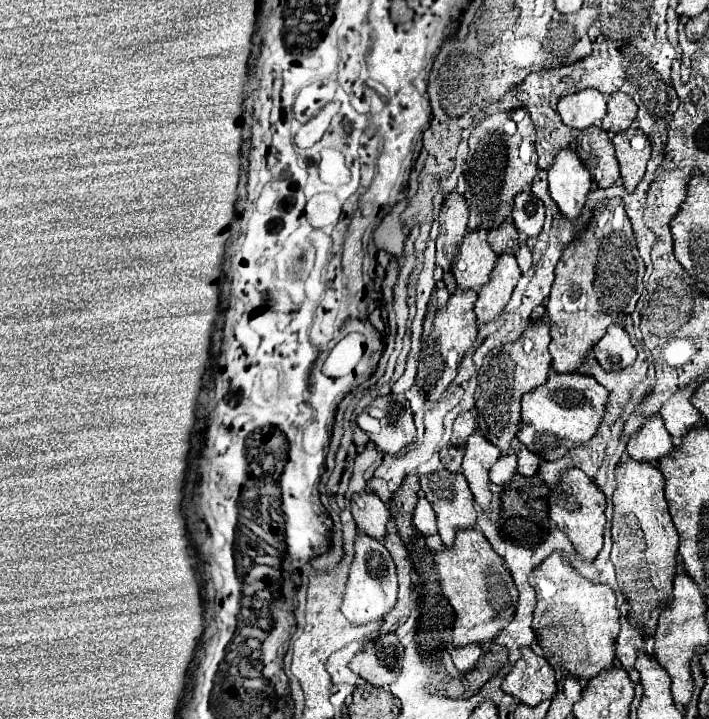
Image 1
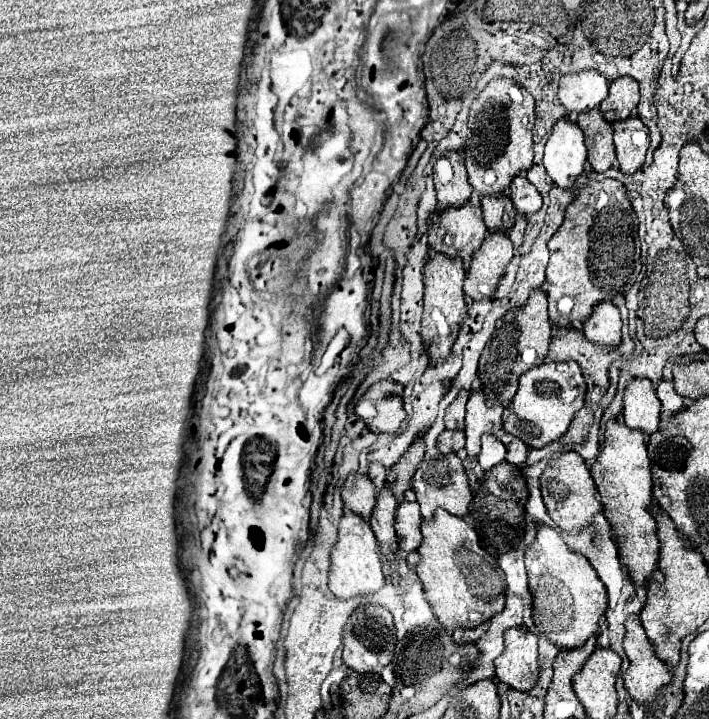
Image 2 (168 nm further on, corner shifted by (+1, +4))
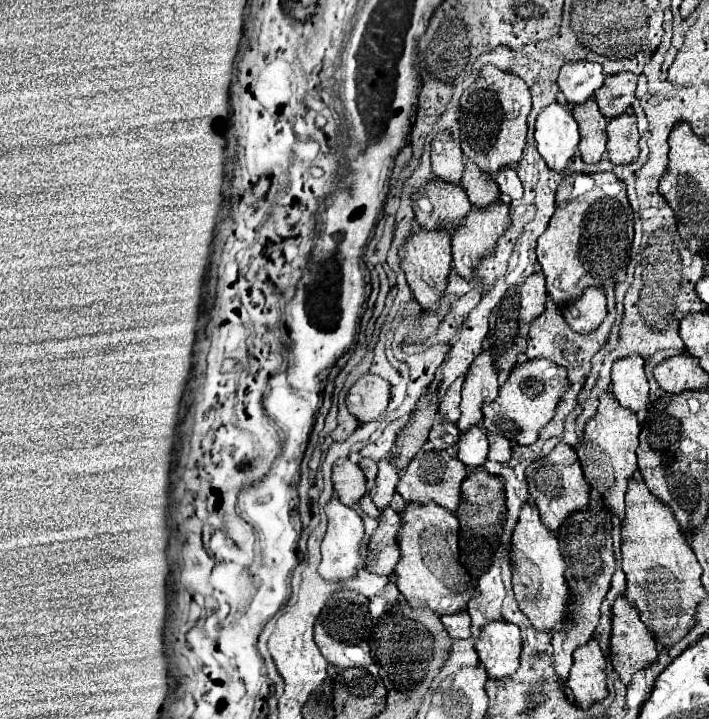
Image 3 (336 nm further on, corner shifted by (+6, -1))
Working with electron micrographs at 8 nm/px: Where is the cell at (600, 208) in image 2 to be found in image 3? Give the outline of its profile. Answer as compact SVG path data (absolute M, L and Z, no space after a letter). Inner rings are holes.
M604 172L604 174L594 174L594 186L586 194L580 194L572 198L572 188L574 188L576 174L570 176L566 174L562 184L558 186L556 192L556 212L546 228L546 232L538 238L538 262L542 266L542 272L546 276L546 290L548 296L554 300L556 306L568 306L574 304L586 288L604 288L604 282L624 282L626 278L626 266L630 262L630 248L634 240L634 216L632 208L626 198L626 184L622 184L614 174Z

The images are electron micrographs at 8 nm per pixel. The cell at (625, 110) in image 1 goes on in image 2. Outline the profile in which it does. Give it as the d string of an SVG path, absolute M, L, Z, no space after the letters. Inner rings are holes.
M619 77L609 83L607 99L599 105L603 117L611 123L631 117L639 103L639 83L629 77Z

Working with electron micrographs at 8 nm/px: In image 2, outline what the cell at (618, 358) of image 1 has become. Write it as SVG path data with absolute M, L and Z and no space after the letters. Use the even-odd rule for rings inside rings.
M599 303L591 313L591 319L583 323L583 333L593 343L617 345L621 339L621 317L613 303Z

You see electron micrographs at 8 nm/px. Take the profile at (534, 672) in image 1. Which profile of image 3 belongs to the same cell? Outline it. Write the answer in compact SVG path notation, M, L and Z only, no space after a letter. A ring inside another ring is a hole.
M504 620L486 624L476 640L476 652L492 680L504 680L512 676L520 668L520 628Z

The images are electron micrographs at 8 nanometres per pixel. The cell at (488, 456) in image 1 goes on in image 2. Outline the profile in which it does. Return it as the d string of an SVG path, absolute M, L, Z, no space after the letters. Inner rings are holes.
M471 391L467 401L467 415L465 415L465 437L467 437L467 453L471 459L479 455L481 449L481 435L483 433L495 433L503 427L503 405L487 405L487 397L483 391Z

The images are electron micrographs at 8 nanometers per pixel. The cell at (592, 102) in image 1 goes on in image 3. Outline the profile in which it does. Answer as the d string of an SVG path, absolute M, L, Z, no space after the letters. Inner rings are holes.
M586 60L566 62L558 76L560 92L566 104L570 106L584 104L588 98L594 96L598 88L602 88L602 82L604 82L602 66Z

